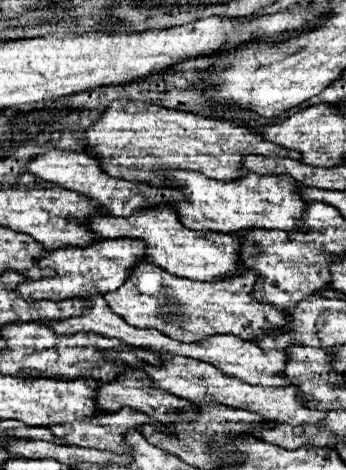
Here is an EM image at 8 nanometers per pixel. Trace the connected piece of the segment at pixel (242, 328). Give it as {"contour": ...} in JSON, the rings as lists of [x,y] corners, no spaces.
{"contour":[[[141,261],[139,265],[135,265],[135,269],[131,269],[123,287],[103,297],[109,309],[123,317],[129,325],[141,329],[157,329],[175,341],[193,343],[217,333],[251,339],[267,331],[281,329],[287,323],[283,311],[277,311],[275,307],[259,303],[251,297],[255,277],[255,271],[247,269],[235,277],[215,281],[191,281],[185,277],[175,277],[153,263]]]}

